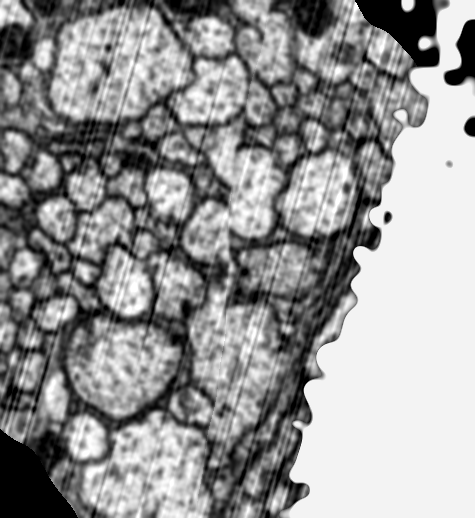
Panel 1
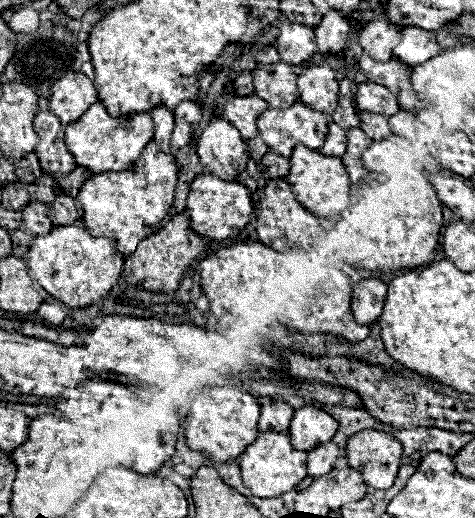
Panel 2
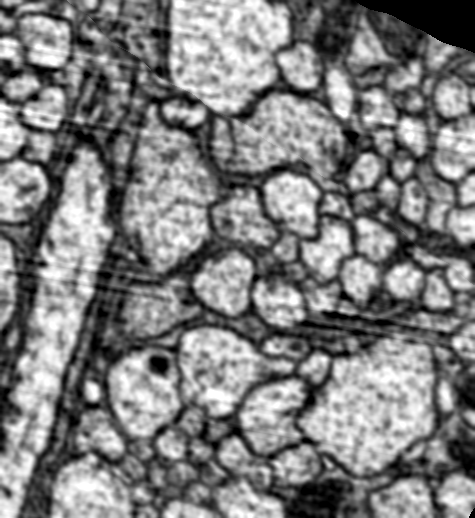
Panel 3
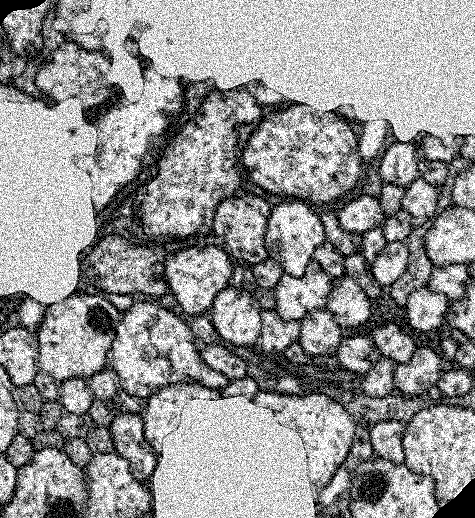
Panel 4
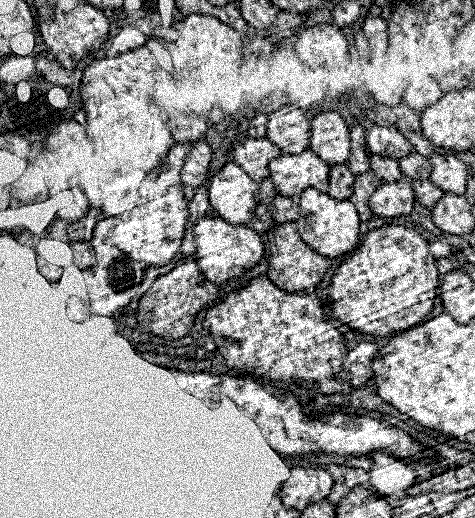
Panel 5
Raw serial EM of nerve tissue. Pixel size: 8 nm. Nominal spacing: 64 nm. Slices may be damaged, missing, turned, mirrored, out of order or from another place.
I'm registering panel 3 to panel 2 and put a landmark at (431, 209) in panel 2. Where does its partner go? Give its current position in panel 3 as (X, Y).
(316, 110)

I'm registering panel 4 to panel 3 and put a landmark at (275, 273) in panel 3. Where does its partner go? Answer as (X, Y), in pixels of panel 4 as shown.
(247, 290)

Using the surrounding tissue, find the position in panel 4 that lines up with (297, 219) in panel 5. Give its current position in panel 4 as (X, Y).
(271, 259)

